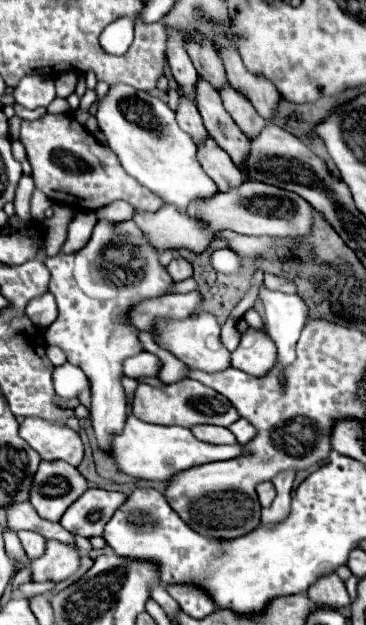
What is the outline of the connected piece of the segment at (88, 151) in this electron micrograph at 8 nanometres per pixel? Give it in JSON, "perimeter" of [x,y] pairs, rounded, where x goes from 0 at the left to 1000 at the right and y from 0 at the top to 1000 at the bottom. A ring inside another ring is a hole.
{"perimeter":[[[123,182],[90,195],[63,192],[52,224],[68,234],[74,256],[90,269],[101,304],[128,310],[145,323],[189,326],[205,336],[265,336],[314,320],[342,320],[374,336],[402,339],[423,339],[445,330],[440,317],[374,294],[374,288],[320,262],[320,250],[309,250],[298,237],[281,237],[194,182]]]}

